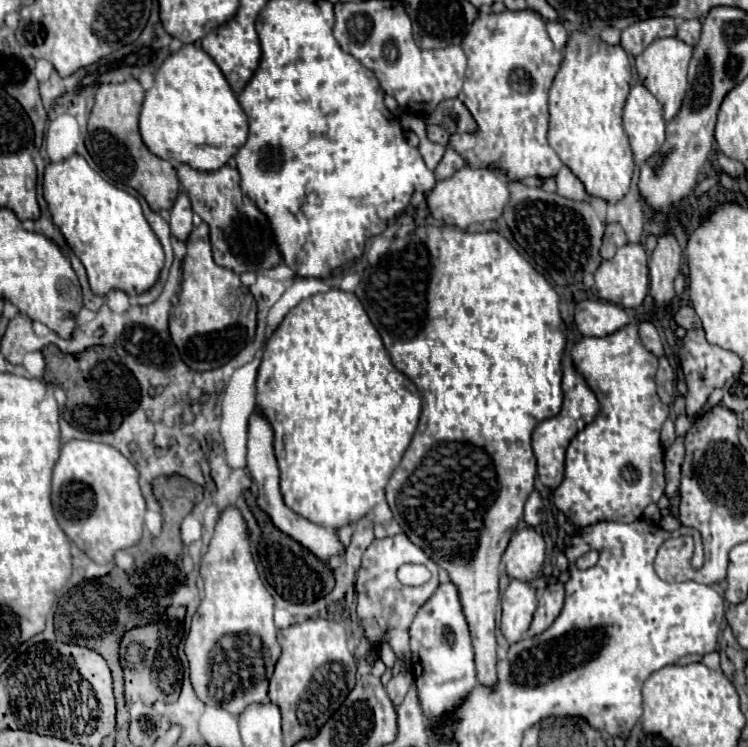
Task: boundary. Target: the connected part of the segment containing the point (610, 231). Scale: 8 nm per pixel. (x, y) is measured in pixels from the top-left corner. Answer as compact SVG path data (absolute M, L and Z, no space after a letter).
M610 223L606 225L606 231L604 231L604 243L600 247L600 255L602 259L612 259L614 253L624 247L628 241L626 241L626 235L622 231L622 227L618 223Z

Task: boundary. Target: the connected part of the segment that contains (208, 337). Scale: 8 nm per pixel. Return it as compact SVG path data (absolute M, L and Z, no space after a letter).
M206 223L194 227L186 247L182 291L178 303L170 309L170 337L190 369L210 371L226 365L242 347L246 347L248 341L254 339L256 301L248 289L242 289L240 277L234 271L214 263Z

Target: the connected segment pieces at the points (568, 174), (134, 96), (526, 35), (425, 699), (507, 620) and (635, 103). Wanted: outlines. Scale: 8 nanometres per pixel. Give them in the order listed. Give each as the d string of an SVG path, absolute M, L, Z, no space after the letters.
M564 165L558 175L554 177L556 179L556 193L566 197L566 199L576 199L576 201L584 201L588 199L586 191L584 191L584 185L578 181L578 177Z
M136 79L124 83L100 85L96 93L96 103L88 119L88 151L100 173L110 183L128 185L136 189L146 199L152 211L162 211L172 207L180 183L172 163L150 153L140 139L138 115L142 101L144 101L144 89Z
M482 9L478 17L474 19L470 31L462 39L462 49L468 57L466 67L466 79L464 87L460 91L462 103L472 113L478 129L472 133L456 133L450 135L452 149L464 157L464 161L472 167L486 167L486 169L502 169L508 173L508 179L520 181L524 177L554 177L556 171L562 167L560 157L556 151L548 145L546 133L548 133L548 91L552 87L552 81L562 65L562 53L552 45L546 23L540 17L540 13L532 9L524 11L502 11L492 13Z
M452 583L440 585L436 595L432 595L432 599L428 599L428 603L424 603L418 611L410 627L410 651L422 711L430 723L438 725L440 719L448 715L448 711L454 711L462 703L460 699L464 699L468 691L478 685L474 647L470 643L468 625Z
M512 579L502 595L502 623L500 629L508 643L518 641L530 627L532 615L536 611L534 589L518 579Z
M638 83L630 89L622 121L634 151L636 165L642 165L646 159L660 151L666 137L662 107L644 85Z

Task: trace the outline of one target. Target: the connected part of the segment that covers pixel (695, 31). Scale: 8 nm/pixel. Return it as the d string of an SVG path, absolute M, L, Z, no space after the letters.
M690 19L690 21L684 21L678 25L676 39L684 41L686 45L696 45L698 37L700 37L700 21L698 19Z

